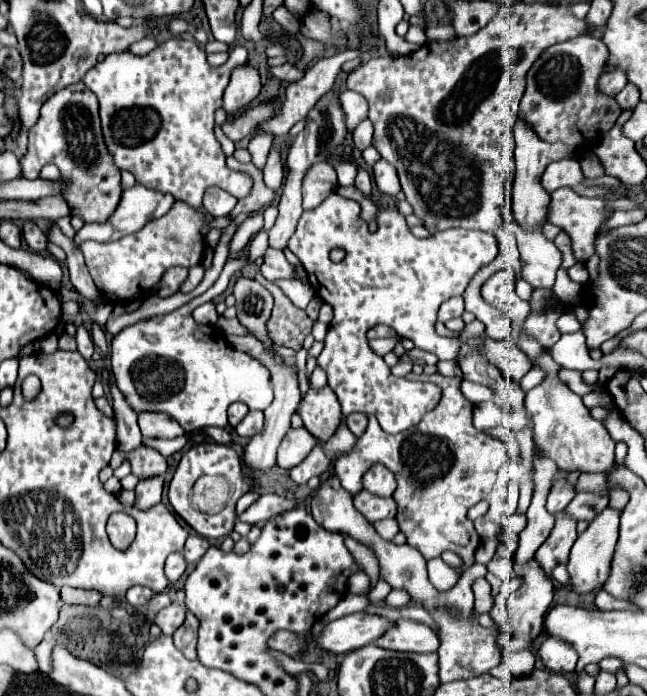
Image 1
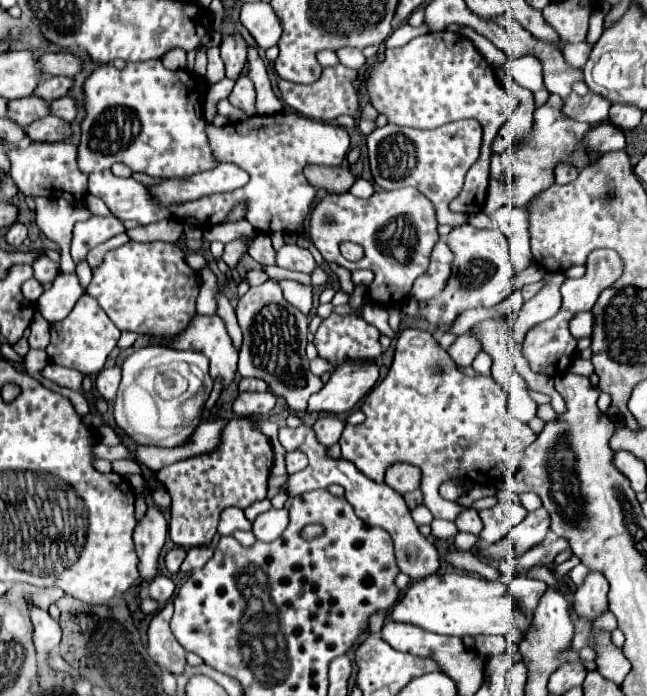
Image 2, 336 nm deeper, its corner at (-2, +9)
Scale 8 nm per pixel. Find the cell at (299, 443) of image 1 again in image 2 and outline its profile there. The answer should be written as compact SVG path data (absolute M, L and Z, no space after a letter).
M365 360L363 366L343 364L331 374L329 382L309 398L307 412L349 412L375 386L377 378L379 366L373 360Z

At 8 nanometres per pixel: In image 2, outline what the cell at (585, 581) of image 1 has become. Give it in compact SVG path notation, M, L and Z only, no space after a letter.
M589 572L583 584L573 588L573 608L581 616L593 620L595 616L607 610L607 590L607 578L601 572Z

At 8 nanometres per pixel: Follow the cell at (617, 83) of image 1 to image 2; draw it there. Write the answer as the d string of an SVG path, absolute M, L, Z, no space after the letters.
M589 92L579 102L575 102L575 98L569 98L563 106L563 112L565 116L585 124L599 124L609 118L609 108L611 108L611 102L607 98Z

